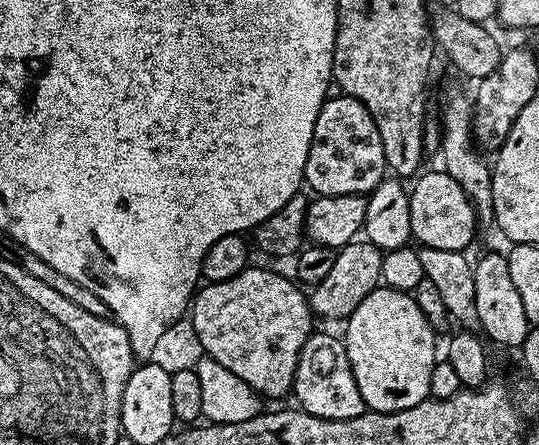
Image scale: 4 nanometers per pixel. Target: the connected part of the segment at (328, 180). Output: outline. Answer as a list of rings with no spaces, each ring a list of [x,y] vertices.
[[[345,96],[327,97],[320,108],[320,116],[316,116],[316,128],[312,132],[312,144],[306,153],[306,173],[304,182],[307,187],[311,186],[318,196],[327,194],[360,194],[369,195],[377,188],[383,178],[387,177],[388,167],[384,156],[384,144],[380,140],[380,132],[376,132],[376,124],[364,108],[362,102]]]

